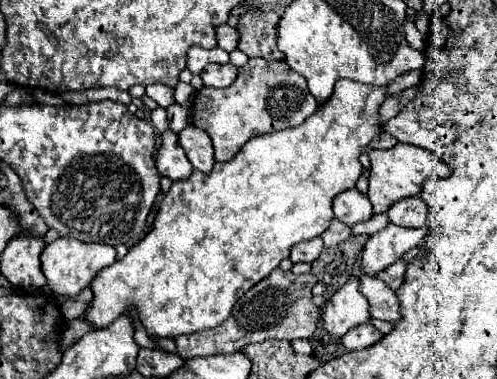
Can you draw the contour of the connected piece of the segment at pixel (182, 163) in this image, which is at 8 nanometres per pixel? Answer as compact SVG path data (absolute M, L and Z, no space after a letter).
M165 130L163 134L163 144L157 152L157 172L161 176L171 178L173 182L187 180L193 172L193 166L189 164L185 152L177 144L177 134L173 130Z

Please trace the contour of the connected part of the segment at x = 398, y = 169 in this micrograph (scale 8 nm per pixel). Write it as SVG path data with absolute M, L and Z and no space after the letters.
M397 144L389 150L371 150L369 160L371 160L371 172L369 172L367 196L373 204L373 214L387 212L395 202L399 202L403 198L419 196L423 182L429 178L451 176L449 166L443 160L439 160L433 152L419 148L419 146L409 146L409 144Z

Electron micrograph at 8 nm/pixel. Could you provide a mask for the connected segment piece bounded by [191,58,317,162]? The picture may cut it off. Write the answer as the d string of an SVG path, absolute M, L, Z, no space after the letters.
M251 58L245 66L239 68L237 80L229 88L209 88L203 86L193 100L191 106L191 122L199 128L203 128L211 140L213 140L213 150L215 150L215 160L217 162L227 162L231 160L247 140L259 136L259 134L269 134L277 132L283 128L299 126L307 116L311 116L317 110L317 100L309 94L307 82L301 74L293 72L285 62L275 62L275 60L263 60L263 58Z

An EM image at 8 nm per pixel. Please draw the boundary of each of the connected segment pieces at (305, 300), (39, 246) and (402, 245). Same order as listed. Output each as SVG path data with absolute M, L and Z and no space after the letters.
M275 268L265 280L255 284L235 306L231 316L223 322L223 326L217 326L213 330L203 330L195 334L177 336L177 354L187 360L195 356L209 356L209 354L233 354L239 348L263 342L269 338L277 340L299 340L299 338L311 338L317 320L319 320L319 308L313 304L313 286L319 282L315 274L293 274L283 272L281 268Z
M33 236L11 238L1 254L1 276L5 276L15 288L45 286L45 274L41 270L39 256L45 248L45 240Z
M387 224L381 232L371 236L363 248L361 272L365 276L375 276L393 262L397 262L405 252L422 244L425 228L401 228Z

